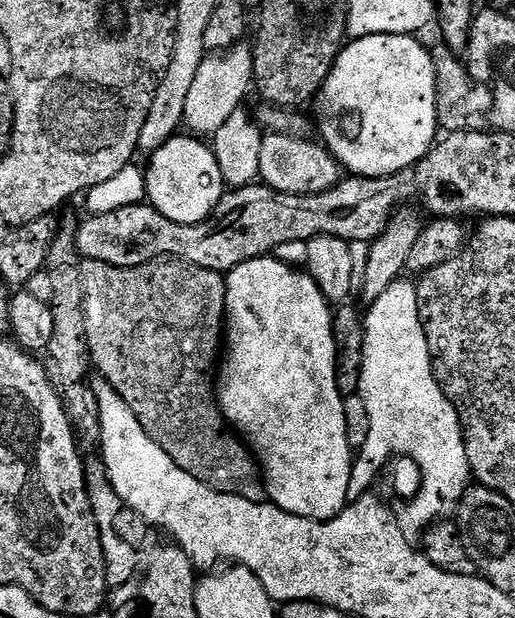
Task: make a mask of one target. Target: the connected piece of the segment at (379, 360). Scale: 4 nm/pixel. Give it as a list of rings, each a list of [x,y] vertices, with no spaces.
[[[408,278],[395,280],[390,290],[367,311],[364,365],[358,395],[366,402],[370,414],[370,438],[366,438],[366,446],[358,449],[355,457],[348,499],[355,502],[371,493],[372,483],[379,478],[391,456],[409,456],[420,467],[418,483],[424,490],[416,504],[404,508],[403,515],[396,517],[396,521],[402,534],[416,546],[433,524],[457,515],[460,499],[470,487],[473,475],[466,458],[464,427],[460,424],[458,410],[436,381],[424,324],[420,320],[416,284]]]

